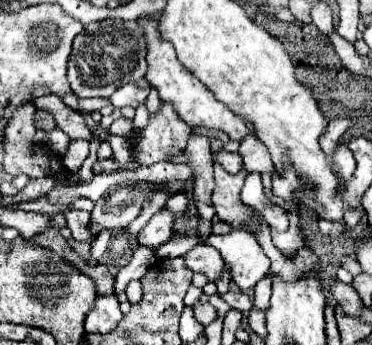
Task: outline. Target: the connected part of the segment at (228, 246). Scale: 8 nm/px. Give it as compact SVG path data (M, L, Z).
M231 231L221 237L211 235L207 243L221 253L231 271L231 281L237 283L241 291L253 289L255 283L269 271L269 259L263 255L255 235L249 231Z

